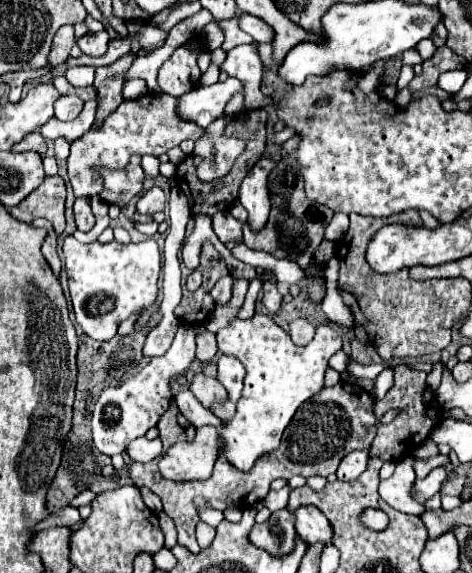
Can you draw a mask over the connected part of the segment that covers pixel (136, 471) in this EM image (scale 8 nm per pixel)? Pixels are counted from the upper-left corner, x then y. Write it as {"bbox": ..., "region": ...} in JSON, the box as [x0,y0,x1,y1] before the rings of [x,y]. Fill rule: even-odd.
{"bbox":[126,382,378,554],"region":[[[340,382],[332,388],[322,388],[308,402],[304,402],[296,410],[292,422],[288,424],[288,428],[282,436],[280,448],[270,454],[260,456],[248,472],[228,466],[224,462],[222,454],[218,456],[212,478],[208,478],[204,482],[164,480],[158,472],[158,460],[152,460],[148,464],[140,464],[140,462],[132,460],[126,464],[126,472],[128,472],[128,478],[136,486],[148,486],[154,494],[160,496],[164,512],[176,524],[178,544],[182,544],[190,552],[198,554],[200,546],[198,546],[195,536],[198,512],[196,512],[196,506],[192,504],[194,496],[202,496],[212,508],[244,510],[246,506],[254,506],[256,502],[262,502],[270,490],[272,480],[276,480],[276,478],[290,480],[296,474],[308,478],[308,476],[328,476],[328,474],[336,472],[340,460],[346,454],[350,454],[352,450],[370,448],[370,444],[376,436],[376,424],[378,424],[378,418],[374,416],[374,400],[368,400],[368,394],[362,392],[360,388]],[[360,394],[364,394],[364,398],[360,398]]]}

